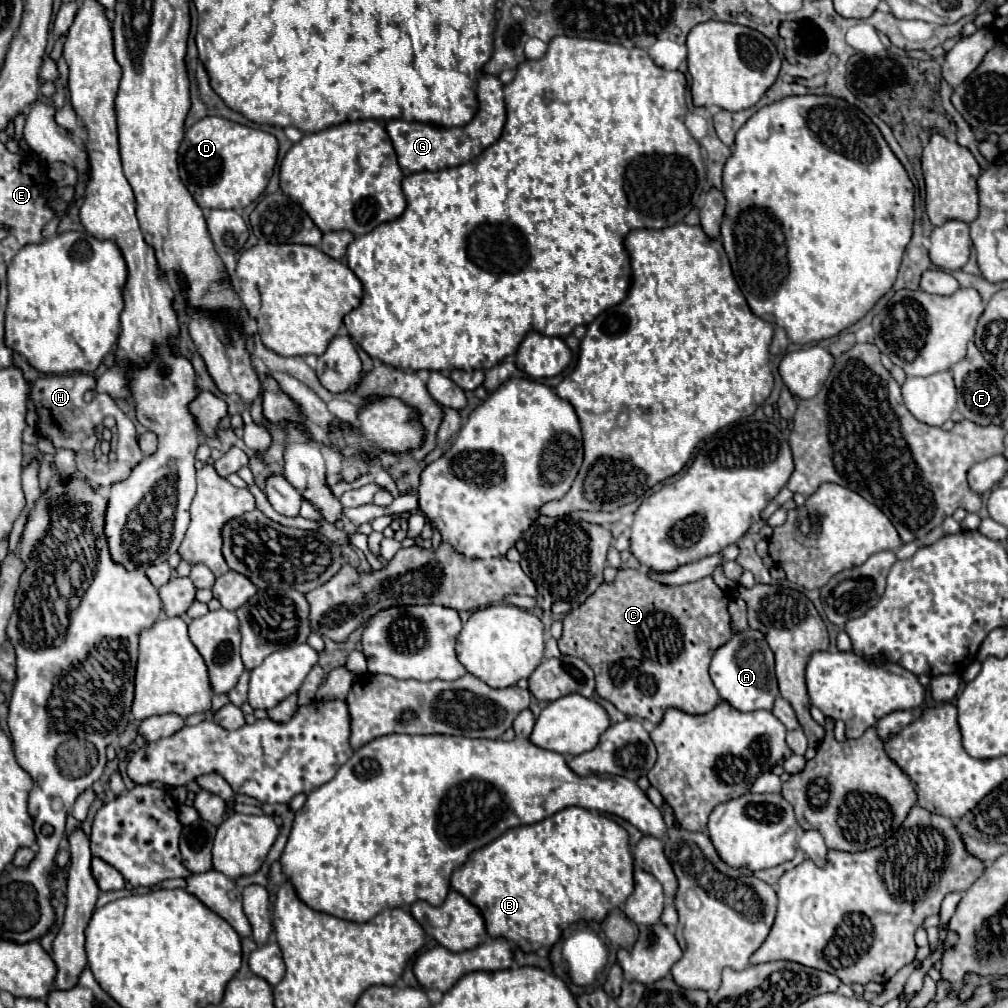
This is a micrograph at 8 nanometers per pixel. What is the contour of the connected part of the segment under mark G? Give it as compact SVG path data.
M483 76L477 84L477 100L479 110L475 118L461 128L443 128L431 126L421 122L405 122L405 120L391 120L385 130L391 138L391 144L397 152L397 160L401 168L411 172L421 170L443 170L465 164L479 156L487 146L491 146L503 132L505 126L505 102L503 102L503 84L497 76Z

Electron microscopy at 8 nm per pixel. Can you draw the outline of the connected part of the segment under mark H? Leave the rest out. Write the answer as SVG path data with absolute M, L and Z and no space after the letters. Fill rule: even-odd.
M75 372L75 374L51 374L51 376L39 376L33 386L29 398L35 404L37 410L37 434L45 440L49 440L55 448L67 448L75 452L77 468L85 474L89 482L97 482L103 490L107 490L111 484L125 480L131 470L143 460L143 452L139 450L137 438L135 438L135 426L133 422L121 412L121 408L115 404L115 400L107 394L95 392L91 402L85 402L85 392L95 392L95 378L91 374ZM113 416L117 422L117 448L113 456L103 456L99 450L99 438L97 428L101 422Z

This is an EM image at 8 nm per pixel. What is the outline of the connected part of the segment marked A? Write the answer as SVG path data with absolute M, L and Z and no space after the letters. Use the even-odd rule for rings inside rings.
M753 628L735 632L729 642L725 642L721 648L713 652L709 672L711 672L711 680L715 688L719 690L719 696L727 700L733 708L741 712L773 708L773 700L777 698L779 688L777 688L777 678L775 678L773 652L767 646L763 632L753 630Z

